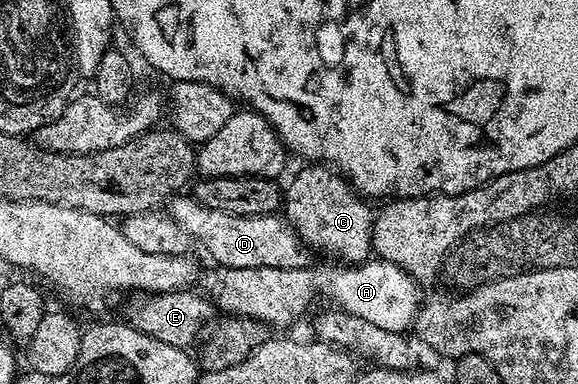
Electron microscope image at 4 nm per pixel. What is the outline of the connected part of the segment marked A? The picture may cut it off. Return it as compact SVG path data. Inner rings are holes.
M368 259L362 265L334 264L324 269L210 267L203 273L201 289L216 310L232 317L263 321L269 327L276 325L279 331L301 320L318 297L324 297L334 308L357 315L385 331L406 334L412 328L415 312L421 304L421 290L404 269L382 259Z

